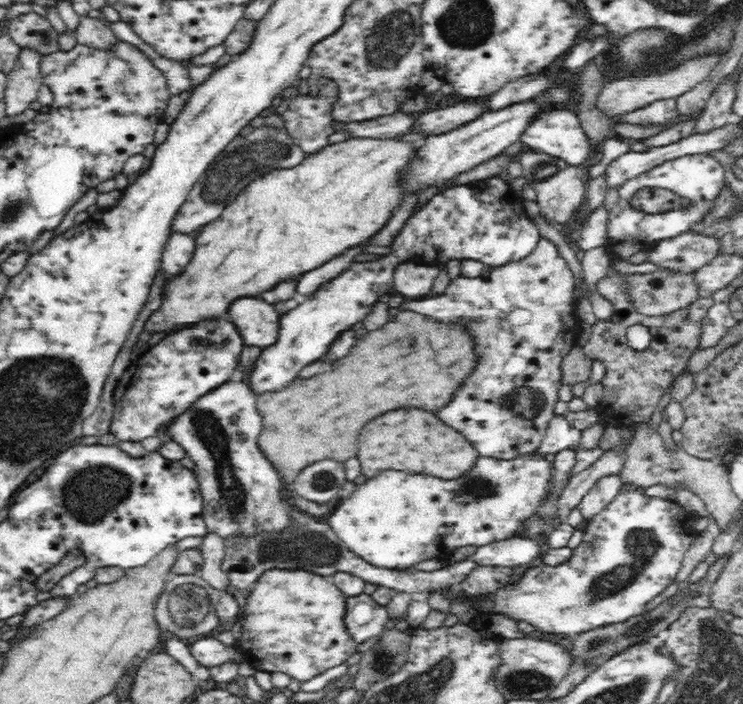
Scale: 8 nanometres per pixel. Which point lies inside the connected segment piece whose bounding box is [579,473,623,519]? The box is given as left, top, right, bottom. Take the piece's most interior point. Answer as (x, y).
(606, 488)

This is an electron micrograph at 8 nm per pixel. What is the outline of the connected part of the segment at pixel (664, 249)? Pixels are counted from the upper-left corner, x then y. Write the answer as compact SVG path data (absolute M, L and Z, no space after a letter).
M690 231L674 239L659 241L649 261L662 269L694 272L719 256L723 246L722 237Z

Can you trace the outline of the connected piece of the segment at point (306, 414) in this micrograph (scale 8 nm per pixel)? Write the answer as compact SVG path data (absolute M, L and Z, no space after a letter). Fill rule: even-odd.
M410 312L410 322L390 322L380 332L366 334L362 342L358 342L352 352L336 362L328 372L322 372L310 380L294 380L286 388L276 392L264 392L257 395L260 404L260 414L264 416L264 436L260 438L260 444L264 444L264 452L268 452L268 458L282 470L282 476L292 484L299 471L310 466L316 460L322 458L336 458L340 462L350 460L358 454L360 434L362 428L378 418L382 412L402 408L402 406L420 406L420 408L432 408L442 410L446 408L460 388L466 384L466 380L478 370L482 356L478 354L478 342L476 336L470 330L472 322L440 322L436 318L430 318L426 314ZM402 340L412 340L412 348L402 348Z

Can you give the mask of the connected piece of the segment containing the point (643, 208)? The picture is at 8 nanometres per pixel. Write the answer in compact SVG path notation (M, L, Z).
M644 187L629 196L629 207L644 214L661 213L676 207L676 204L673 192L658 187Z

